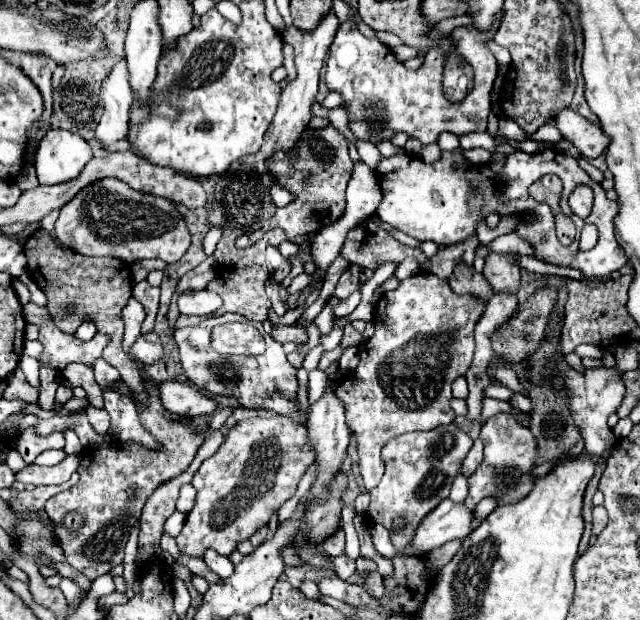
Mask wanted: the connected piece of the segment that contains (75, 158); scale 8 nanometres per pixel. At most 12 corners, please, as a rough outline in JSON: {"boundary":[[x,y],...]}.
{"boundary":[[53,128],[35,152],[39,184],[79,176],[91,146]]}

